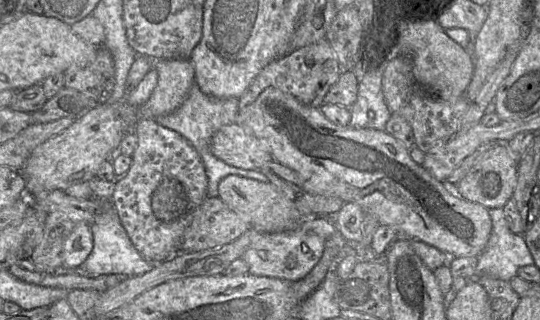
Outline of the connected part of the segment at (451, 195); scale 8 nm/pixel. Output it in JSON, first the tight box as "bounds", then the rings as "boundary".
{"bounds":[236,87,492,258],"boundary":[[[275,87],[266,88],[252,104],[240,109],[236,123],[264,141],[274,160],[296,172],[304,192],[338,197],[344,203],[357,203],[364,214],[373,215],[380,225],[391,226],[401,237],[422,241],[451,258],[478,257],[488,243],[492,231],[489,209],[457,195],[447,182],[438,181],[422,165],[412,160],[409,150],[401,141],[385,131],[336,125],[319,108],[305,105],[293,95]]]}

